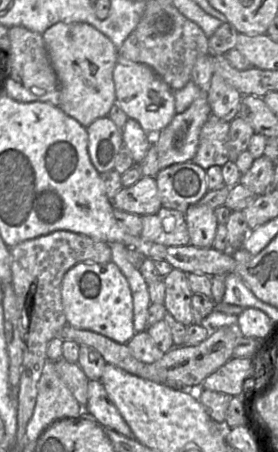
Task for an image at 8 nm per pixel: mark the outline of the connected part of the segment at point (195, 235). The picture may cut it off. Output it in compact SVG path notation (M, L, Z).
M194 204L185 212L190 244L199 248L213 247L218 221L214 209L204 204Z

